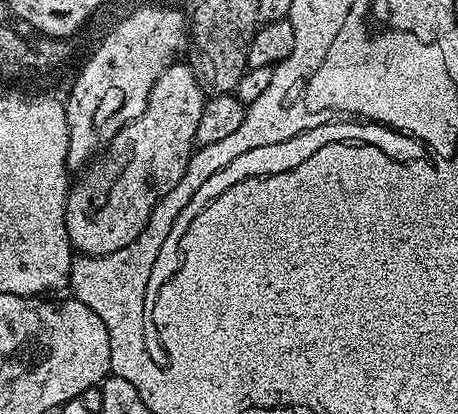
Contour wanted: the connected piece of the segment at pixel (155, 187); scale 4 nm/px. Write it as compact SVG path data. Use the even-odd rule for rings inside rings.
M187 62L172 63L158 77L158 81L154 81L154 89L150 89L144 112L124 126L108 142L103 154L87 168L89 171L77 183L75 180L71 184L68 203L64 207L64 220L68 239L77 252L85 255L109 255L112 251L130 245L130 241L142 233L152 207L158 204L162 196L170 193L170 189L174 189L174 185L178 185L186 173L188 161L194 154L196 130L198 120L202 117L205 98L204 90L198 85Z

